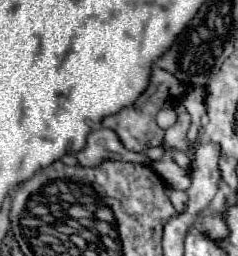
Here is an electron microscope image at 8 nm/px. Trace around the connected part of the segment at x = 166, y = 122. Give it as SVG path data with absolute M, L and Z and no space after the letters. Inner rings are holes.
M163 108L159 114L157 114L157 124L161 126L161 128L167 128L167 126L171 126L171 124L175 124L175 120L177 120L177 114L175 114L175 110L173 108Z

